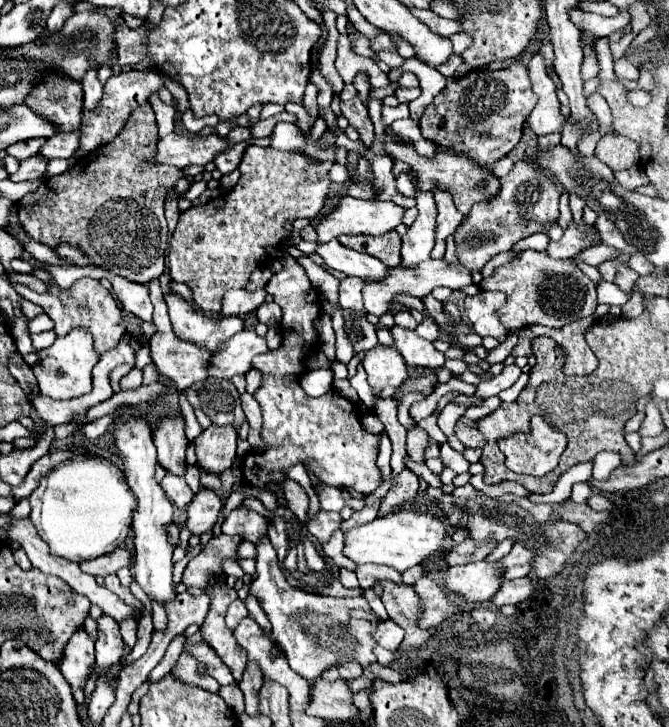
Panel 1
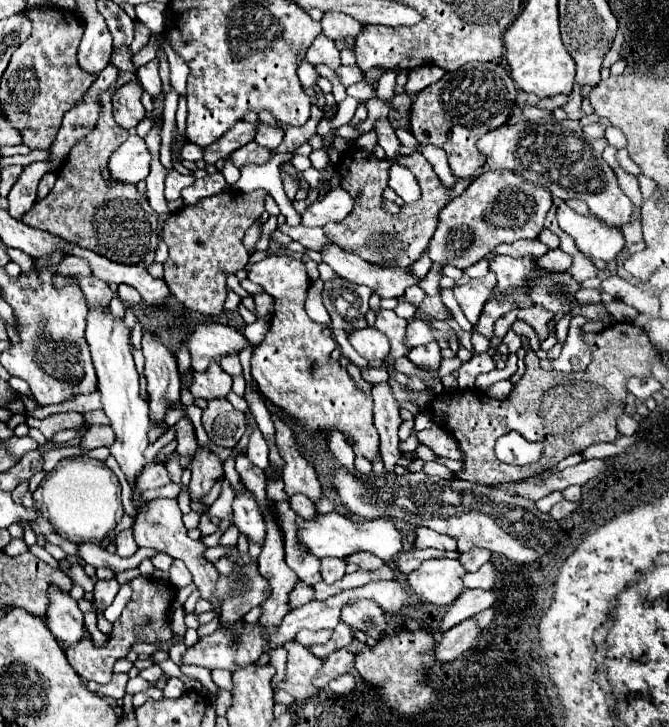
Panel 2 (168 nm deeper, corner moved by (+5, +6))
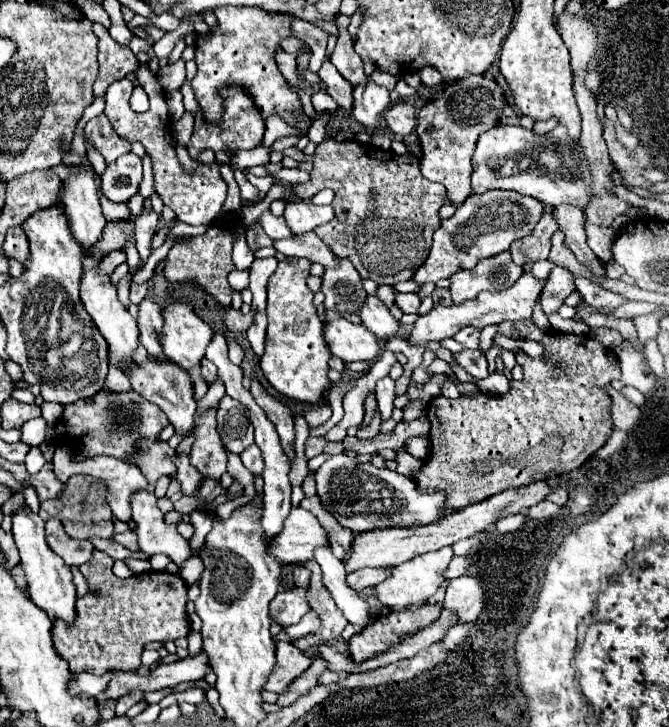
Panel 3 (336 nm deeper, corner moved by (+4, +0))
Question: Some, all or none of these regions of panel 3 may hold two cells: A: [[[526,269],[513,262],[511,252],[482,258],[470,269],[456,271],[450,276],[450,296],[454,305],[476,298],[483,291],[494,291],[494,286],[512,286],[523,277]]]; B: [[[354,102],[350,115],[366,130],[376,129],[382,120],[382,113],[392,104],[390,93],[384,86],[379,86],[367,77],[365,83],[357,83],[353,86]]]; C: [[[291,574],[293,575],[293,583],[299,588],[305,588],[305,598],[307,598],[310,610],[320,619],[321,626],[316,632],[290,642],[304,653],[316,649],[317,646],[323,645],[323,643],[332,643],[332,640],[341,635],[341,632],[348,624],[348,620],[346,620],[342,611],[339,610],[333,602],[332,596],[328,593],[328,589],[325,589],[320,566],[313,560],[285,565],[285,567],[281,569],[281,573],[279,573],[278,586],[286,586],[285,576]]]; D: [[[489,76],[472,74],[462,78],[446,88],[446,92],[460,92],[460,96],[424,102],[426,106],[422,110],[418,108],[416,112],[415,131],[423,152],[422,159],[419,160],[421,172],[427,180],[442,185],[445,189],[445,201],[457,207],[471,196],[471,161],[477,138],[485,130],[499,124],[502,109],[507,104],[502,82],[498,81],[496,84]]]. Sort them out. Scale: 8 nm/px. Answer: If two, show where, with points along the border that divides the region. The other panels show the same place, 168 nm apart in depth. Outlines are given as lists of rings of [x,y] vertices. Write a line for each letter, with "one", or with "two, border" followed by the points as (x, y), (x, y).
A: one
B: one
C: two, border (292, 573), (298, 566), (305, 567), (310, 572), (305, 589)
D: one

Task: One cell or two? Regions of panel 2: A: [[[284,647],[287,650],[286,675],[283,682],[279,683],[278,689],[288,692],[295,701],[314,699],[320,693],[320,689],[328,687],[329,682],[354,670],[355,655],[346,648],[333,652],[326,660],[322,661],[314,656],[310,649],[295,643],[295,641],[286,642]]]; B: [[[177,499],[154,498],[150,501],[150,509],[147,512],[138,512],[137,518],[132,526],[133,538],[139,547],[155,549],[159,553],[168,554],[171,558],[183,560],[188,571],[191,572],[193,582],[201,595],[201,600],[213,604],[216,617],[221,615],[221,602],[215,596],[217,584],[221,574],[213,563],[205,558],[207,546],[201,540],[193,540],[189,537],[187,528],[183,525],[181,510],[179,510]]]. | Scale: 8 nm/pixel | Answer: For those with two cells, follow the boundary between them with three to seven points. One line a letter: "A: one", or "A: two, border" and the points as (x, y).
A: two, border (324, 661), (313, 679), (313, 682), (320, 688)
B: one

